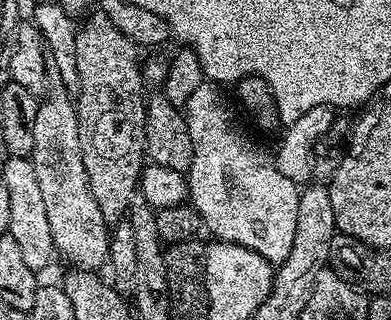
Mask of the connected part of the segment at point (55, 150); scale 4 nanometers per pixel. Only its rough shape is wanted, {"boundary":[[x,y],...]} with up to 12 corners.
{"boundary":[[39,133],[37,171],[58,256],[108,264],[109,223],[79,133]]}

